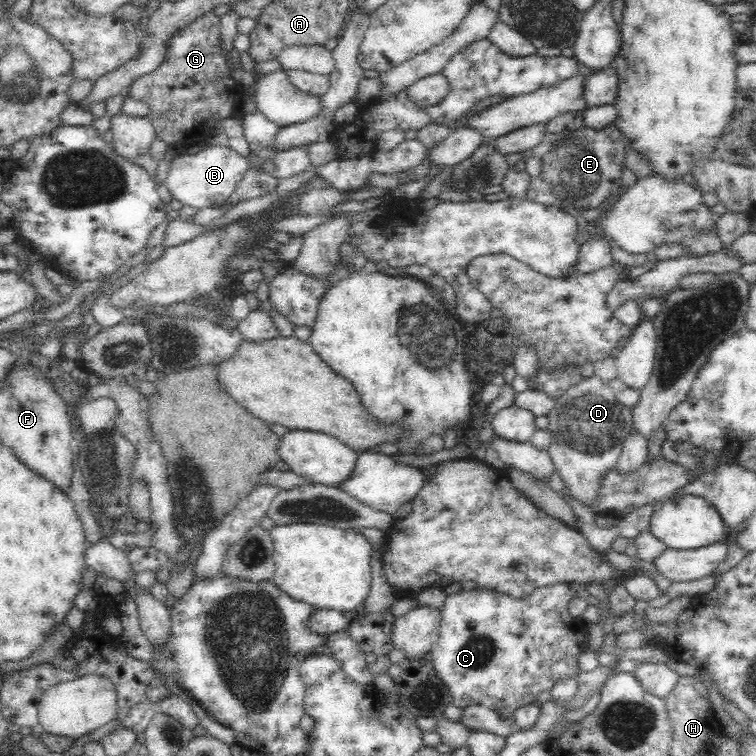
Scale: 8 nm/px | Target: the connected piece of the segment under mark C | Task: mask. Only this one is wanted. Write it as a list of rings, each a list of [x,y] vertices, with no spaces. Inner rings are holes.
[[[568,583],[549,584],[542,588],[537,588],[524,598],[517,599],[504,593],[488,588],[474,588],[469,586],[464,591],[450,594],[446,598],[444,606],[441,608],[440,630],[438,640],[433,644],[430,655],[432,655],[432,665],[438,678],[442,679],[442,683],[446,685],[446,691],[452,699],[452,704],[460,708],[470,706],[470,704],[482,705],[492,711],[498,713],[498,717],[505,719],[521,706],[530,704],[542,690],[549,690],[552,684],[557,682],[562,676],[574,676],[578,672],[578,654],[586,649],[586,635],[588,634],[588,626],[580,617],[570,616],[568,613],[568,604],[572,598],[576,597],[576,592]]]

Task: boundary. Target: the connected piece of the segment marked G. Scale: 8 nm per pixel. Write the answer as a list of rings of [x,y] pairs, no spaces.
[[[210,10],[196,17],[186,28],[175,32],[170,38],[165,59],[156,70],[134,80],[129,95],[148,105],[148,120],[152,122],[156,138],[163,140],[176,154],[182,154],[191,145],[210,141],[218,122],[235,116],[240,112],[245,98],[244,86],[239,83],[228,63],[228,52],[221,47],[219,13]]]

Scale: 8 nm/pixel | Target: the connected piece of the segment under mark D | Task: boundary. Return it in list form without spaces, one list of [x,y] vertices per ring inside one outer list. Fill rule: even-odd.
[[[594,374],[583,378],[574,388],[570,388],[564,396],[556,399],[554,408],[547,416],[549,418],[547,429],[552,433],[552,442],[548,451],[555,472],[560,475],[572,498],[590,508],[598,496],[604,476],[617,468],[623,442],[632,432],[631,408],[620,403],[616,399],[616,395],[612,393],[608,382]]]

